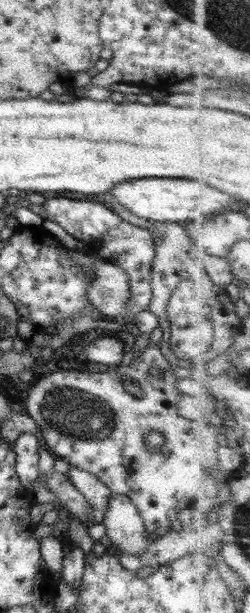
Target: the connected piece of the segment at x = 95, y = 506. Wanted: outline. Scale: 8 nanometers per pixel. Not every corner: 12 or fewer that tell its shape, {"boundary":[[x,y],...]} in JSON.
{"boundary":[[71,468],[72,485],[84,496],[90,522],[106,517],[112,492],[96,475]]}

